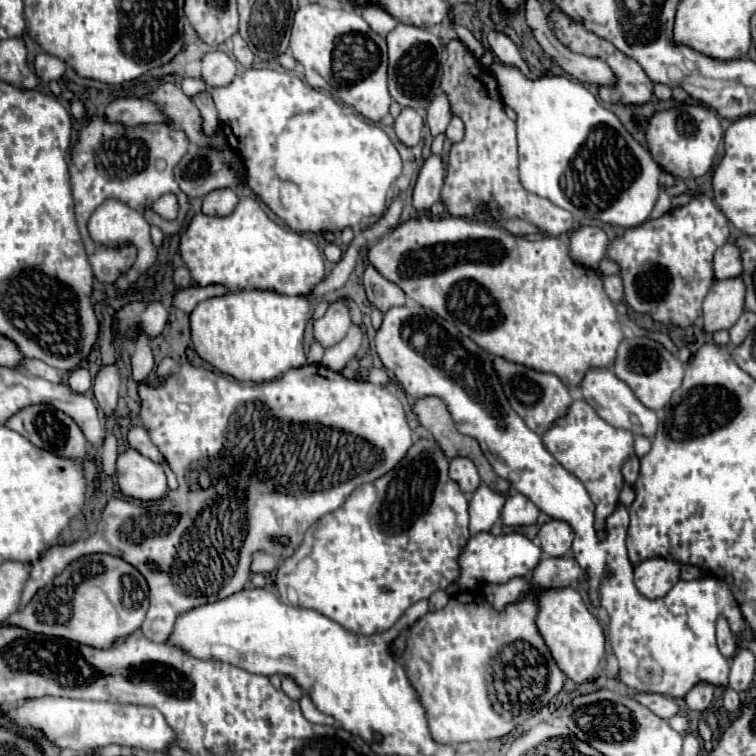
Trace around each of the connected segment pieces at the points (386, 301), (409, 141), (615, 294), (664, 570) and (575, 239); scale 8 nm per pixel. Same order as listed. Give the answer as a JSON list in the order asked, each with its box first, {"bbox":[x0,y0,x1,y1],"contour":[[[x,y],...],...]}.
[{"bbox":[364,265,406,313],"contour":[[[368,265],[364,271],[364,287],[366,287],[368,301],[382,313],[386,313],[392,307],[406,305],[404,291],[396,283],[382,277],[372,265]]]},{"bbox":[394,107,424,147],"contour":[[[408,107],[402,109],[402,113],[396,117],[396,123],[394,123],[398,139],[408,147],[414,147],[420,143],[422,127],[424,127],[424,119],[414,109],[408,109]]]},{"bbox":[604,275,624,303],"contour":[[[608,275],[604,277],[604,289],[608,293],[608,297],[618,303],[624,299],[624,285],[622,285],[622,277],[620,275]]]},{"bbox":[634,559,680,599],"contour":[[[646,559],[634,569],[634,583],[648,599],[658,599],[672,589],[680,579],[680,565],[668,559]]]},{"bbox":[570,227,610,269],"contour":[[[578,227],[570,235],[570,255],[576,263],[582,263],[584,267],[596,269],[600,259],[606,255],[610,245],[610,237],[600,227]]]}]

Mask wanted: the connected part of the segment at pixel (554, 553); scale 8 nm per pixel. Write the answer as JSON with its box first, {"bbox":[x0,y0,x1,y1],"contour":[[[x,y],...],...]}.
{"bbox":[538,519,574,557],"contour":[[[552,519],[540,527],[538,537],[540,537],[540,545],[544,553],[548,553],[550,557],[564,557],[572,549],[574,533],[566,521]]]}

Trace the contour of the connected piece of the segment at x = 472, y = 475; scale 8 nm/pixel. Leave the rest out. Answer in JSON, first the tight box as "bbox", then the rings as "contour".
{"bbox":[450,457,480,493],"contour":[[[456,457],[450,461],[450,477],[452,477],[452,481],[458,483],[462,493],[474,493],[480,485],[478,471],[476,471],[474,463],[466,457]]]}

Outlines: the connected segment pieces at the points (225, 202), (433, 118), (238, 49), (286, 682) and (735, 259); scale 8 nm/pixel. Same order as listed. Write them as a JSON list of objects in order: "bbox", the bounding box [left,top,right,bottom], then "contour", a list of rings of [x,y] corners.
[{"bbox":[202,189,238,217],"contour":[[[218,189],[218,191],[212,191],[204,197],[202,213],[224,217],[234,211],[236,203],[238,203],[238,195],[234,193],[234,189]]]},{"bbox":[426,95,452,137],"contour":[[[446,95],[434,97],[434,101],[430,103],[430,107],[426,111],[426,123],[430,127],[432,137],[444,133],[448,123],[450,123],[450,119],[452,119],[452,113],[450,113],[450,103],[448,103]]]},{"bbox":[232,35,254,67],"contour":[[[234,35],[232,41],[234,41],[234,55],[236,55],[236,59],[238,59],[244,67],[250,67],[252,61],[254,61],[254,53],[250,51],[250,47],[244,43],[244,39],[242,39],[240,35]]]},{"bbox":[282,677,302,699],"contour":[[[282,677],[282,691],[292,699],[300,699],[302,697],[302,689],[290,677]]]},{"bbox":[714,243,742,279],"contour":[[[726,243],[720,247],[714,255],[714,273],[716,279],[728,279],[742,273],[742,261],[740,261],[740,249],[734,243]]]}]

